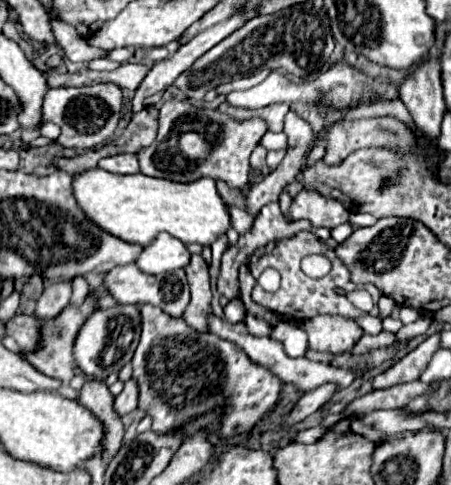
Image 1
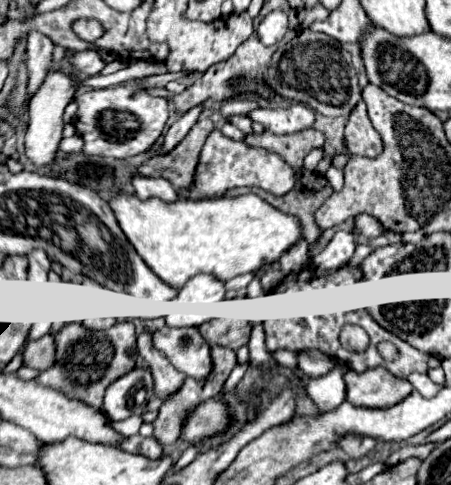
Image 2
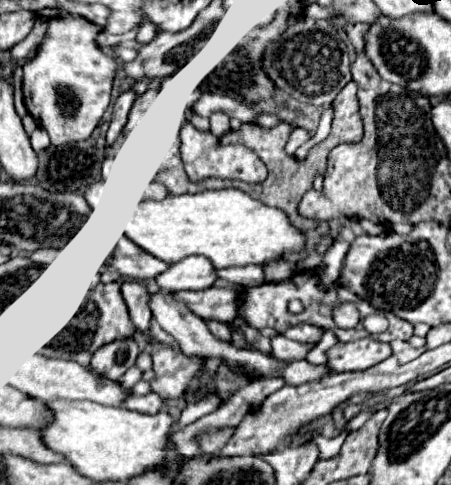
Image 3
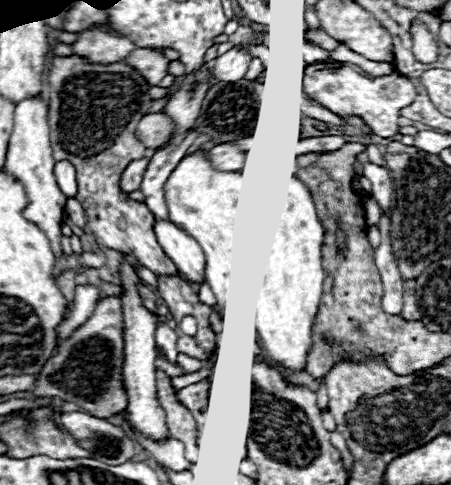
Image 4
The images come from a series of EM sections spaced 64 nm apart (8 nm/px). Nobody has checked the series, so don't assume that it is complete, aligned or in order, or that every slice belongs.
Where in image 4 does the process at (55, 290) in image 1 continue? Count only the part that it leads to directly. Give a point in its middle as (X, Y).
(153, 129)

